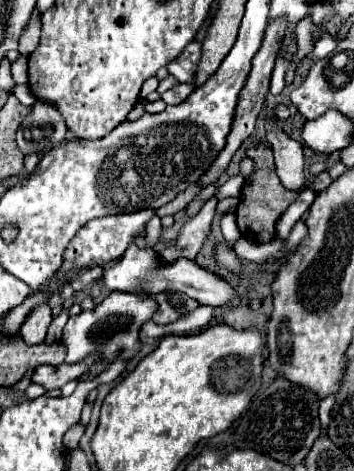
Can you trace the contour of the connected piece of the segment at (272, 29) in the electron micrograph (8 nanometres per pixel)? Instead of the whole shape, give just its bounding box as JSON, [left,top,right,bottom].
[197,20,285,188]

